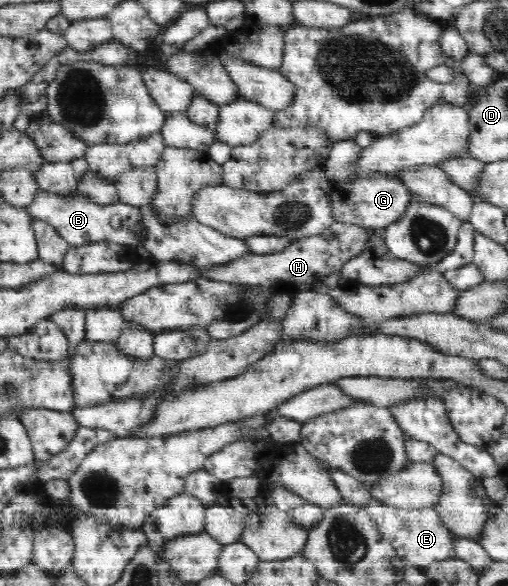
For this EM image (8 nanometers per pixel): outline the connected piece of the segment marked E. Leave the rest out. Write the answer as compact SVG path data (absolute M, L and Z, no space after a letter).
M374 498L370 505L364 507L371 515L381 535L390 540L397 555L404 559L406 565L425 569L433 562L455 559L455 536L440 519L434 508L420 508L419 510L405 510L380 503Z

